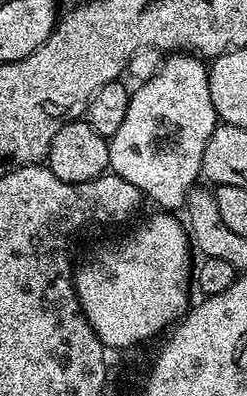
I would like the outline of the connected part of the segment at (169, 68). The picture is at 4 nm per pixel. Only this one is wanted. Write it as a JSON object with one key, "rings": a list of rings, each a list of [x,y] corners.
{"rings":[[[173,52],[164,59],[161,67],[150,79],[142,81],[129,96],[127,116],[123,116],[123,125],[115,136],[108,139],[109,170],[131,180],[146,199],[158,202],[160,209],[173,212],[184,207],[185,196],[194,189],[196,178],[201,174],[203,148],[211,132],[219,125],[215,108],[211,104],[209,91],[209,71],[200,57],[189,52]]]}

